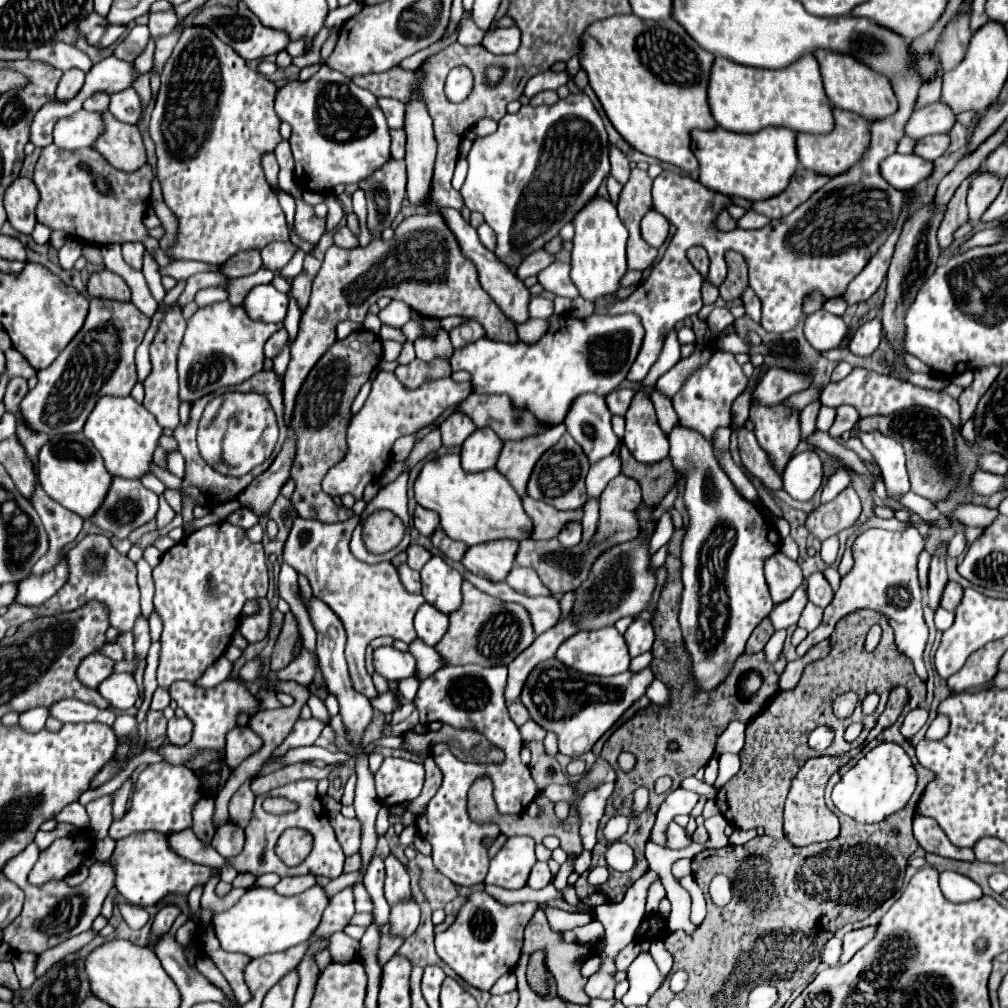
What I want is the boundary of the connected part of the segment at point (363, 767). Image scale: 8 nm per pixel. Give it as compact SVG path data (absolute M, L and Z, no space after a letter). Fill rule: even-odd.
M356 749L358 759L356 759L356 775L358 775L358 785L356 785L356 799L354 799L354 809L356 817L362 821L362 869L372 859L372 851L376 847L376 831L374 831L374 821L376 813L380 811L382 803L376 795L374 789L374 777L368 771L368 755L362 755L360 749Z

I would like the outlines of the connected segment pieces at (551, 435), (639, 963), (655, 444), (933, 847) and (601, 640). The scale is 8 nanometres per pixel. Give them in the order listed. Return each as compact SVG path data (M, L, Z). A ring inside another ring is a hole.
M556 425L554 429L544 431L540 435L504 443L496 469L510 481L510 485L516 489L520 497L528 495L526 485L540 455L544 455L544 451L548 451L552 445L556 445L556 441L560 441L564 433L566 425Z
M640 953L632 965L628 967L628 981L632 983L628 993L624 995L624 1003L630 1005L646 1005L654 991L662 985L662 975L652 961L650 953Z
M636 389L625 417L624 443L640 463L656 463L668 455L668 441L660 439L660 427L650 397Z
M920 813L914 815L914 837L928 853L936 853L942 857L952 857L952 859L962 859L962 861L974 861L974 851L954 847L932 817L924 817Z
M604 627L598 631L580 631L566 639L558 651L556 659L580 673L590 673L590 675L618 675L628 671L630 667L630 653L624 637L616 631L616 627Z

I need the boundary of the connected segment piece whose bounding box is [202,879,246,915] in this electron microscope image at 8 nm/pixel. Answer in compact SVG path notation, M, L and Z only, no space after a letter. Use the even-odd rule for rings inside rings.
M214 879L204 887L204 893L202 893L202 909L208 909L214 913L218 911L226 911L228 907L232 907L242 895L246 893L246 889L232 889L230 893L218 897L216 891L214 891Z

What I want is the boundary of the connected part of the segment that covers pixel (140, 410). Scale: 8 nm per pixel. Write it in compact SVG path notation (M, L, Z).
M104 395L92 409L86 425L84 435L94 443L94 447L104 457L108 471L116 477L126 479L140 479L150 469L152 453L158 447L158 437L162 429L152 413L148 413L140 403L136 403L130 395L128 397L114 397Z

